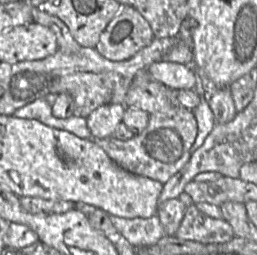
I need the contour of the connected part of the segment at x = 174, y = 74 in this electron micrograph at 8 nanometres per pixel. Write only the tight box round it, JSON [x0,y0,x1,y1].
[148,61,196,89]

